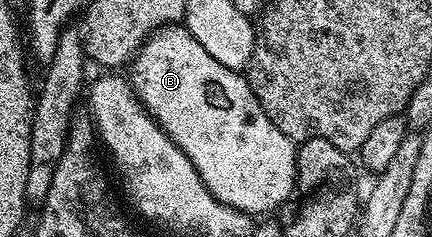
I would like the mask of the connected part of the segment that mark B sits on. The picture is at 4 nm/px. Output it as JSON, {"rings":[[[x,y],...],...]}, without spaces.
{"rings":[[[183,24],[164,25],[160,29],[154,30],[144,40],[144,44],[136,50],[136,55],[130,62],[131,69],[132,89],[138,100],[144,105],[144,110],[158,122],[164,134],[186,155],[186,159],[190,159],[190,163],[194,163],[194,171],[198,171],[202,183],[206,183],[206,187],[210,191],[210,195],[214,195],[214,199],[218,199],[222,204],[234,207],[249,215],[257,215],[256,213],[268,215],[271,214],[268,213],[271,209],[278,208],[277,210],[279,210],[293,196],[294,190],[292,188],[298,185],[296,175],[297,142],[292,141],[286,135],[282,135],[282,131],[278,131],[278,127],[274,127],[274,123],[270,123],[270,115],[266,115],[266,111],[262,111],[262,103],[258,103],[254,91],[248,86],[247,76],[243,72],[230,67],[222,67],[222,63],[218,63],[218,59],[214,59],[214,55],[209,55],[206,47],[202,47],[202,43],[198,43],[198,39],[194,39],[194,35],[190,35],[190,31]]]}

